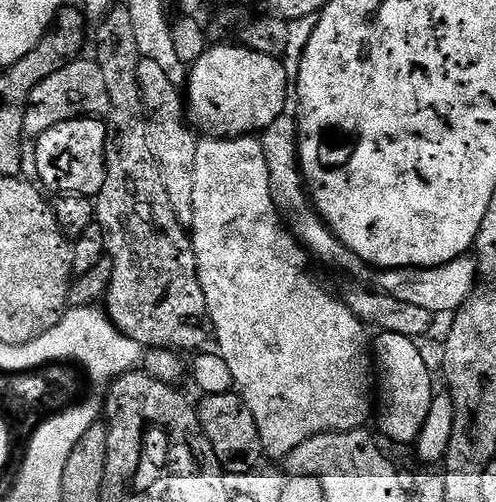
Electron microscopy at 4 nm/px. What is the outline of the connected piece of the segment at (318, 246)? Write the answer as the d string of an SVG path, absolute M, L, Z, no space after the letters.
M284 110L275 119L273 126L261 133L261 139L265 150L265 162L269 162L271 192L275 195L275 202L280 209L286 210L286 213L288 210L287 216L292 220L290 223L294 231L314 259L316 256L321 263L343 276L348 276L356 285L370 286L376 292L384 292L387 296L398 298L401 302L410 302L413 306L422 306L424 310L429 310L433 314L454 314L466 304L477 287L477 265L470 255L460 256L458 260L436 268L373 268L361 258L357 258L357 254L353 254L339 241L337 234L333 234L333 230L323 221L323 217L315 211L301 183L299 121L294 111Z

